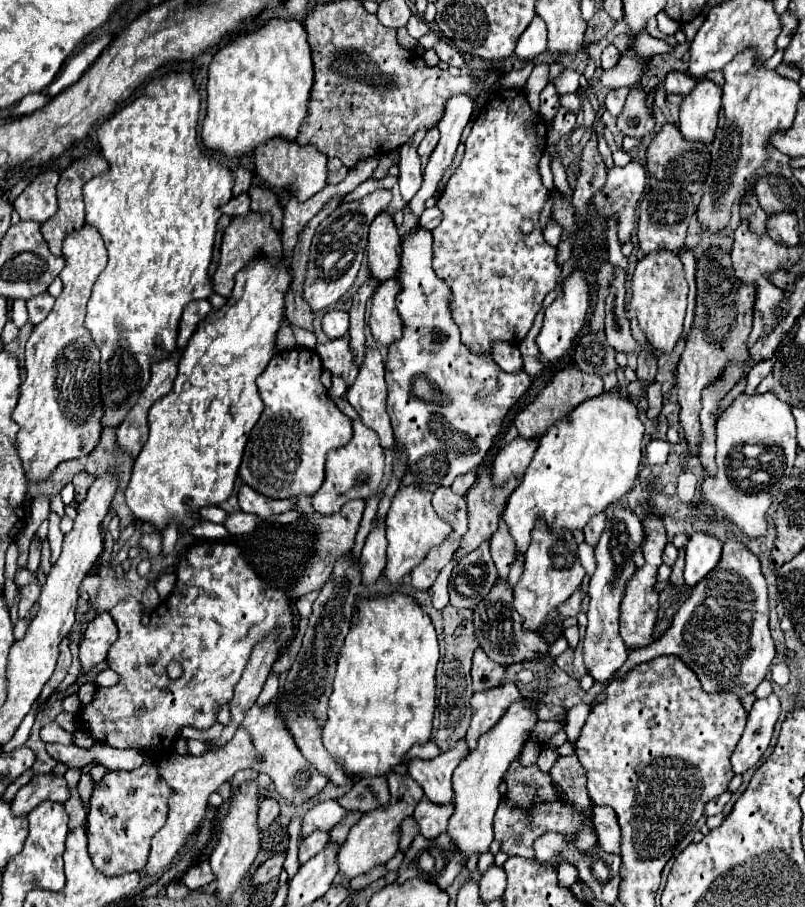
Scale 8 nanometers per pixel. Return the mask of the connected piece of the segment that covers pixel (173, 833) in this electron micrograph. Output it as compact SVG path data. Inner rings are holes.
M271 701L265 707L255 705L247 711L241 727L237 729L237 733L225 747L203 753L199 757L171 753L159 759L157 773L165 781L171 783L171 787L175 789L175 795L169 797L169 813L167 813L165 825L151 841L151 855L145 867L147 875L159 875L167 869L167 865L173 861L177 851L197 831L199 823L203 821L207 813L209 795L215 793L221 783L231 781L231 777L241 769L255 769L259 773L269 775L277 791L281 793L281 797L293 805L305 803L309 797L317 795L327 785L325 775L317 773L317 769L313 769L313 765L307 763L299 747L293 743L293 735L289 735L289 729L285 727L285 723L281 723L277 701Z

